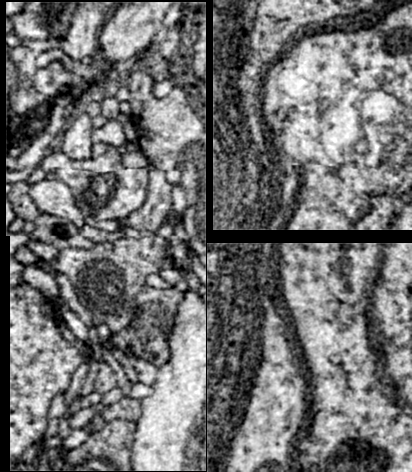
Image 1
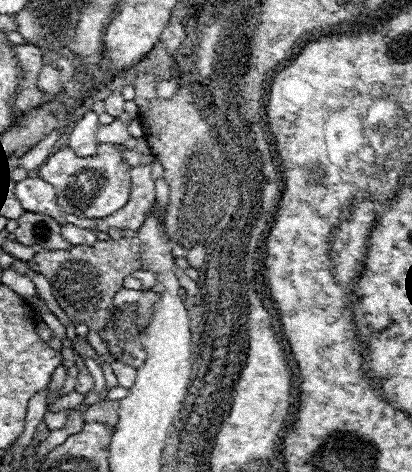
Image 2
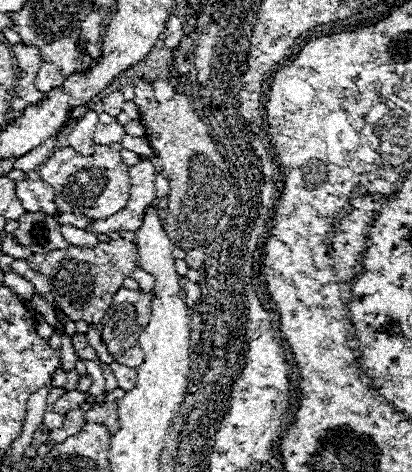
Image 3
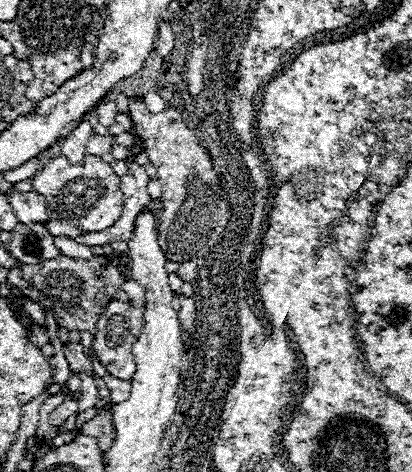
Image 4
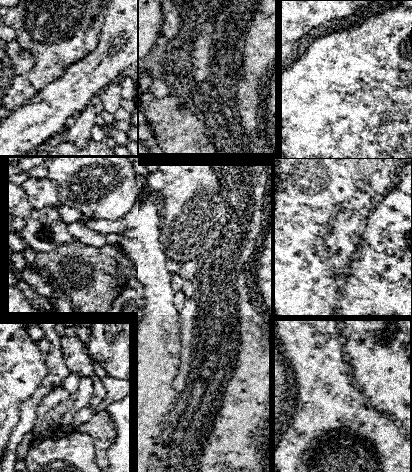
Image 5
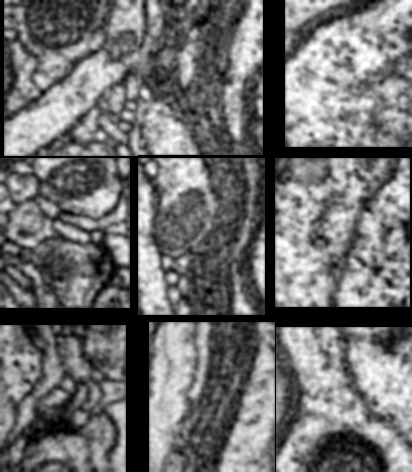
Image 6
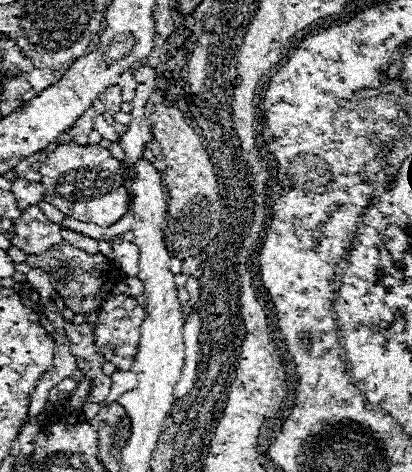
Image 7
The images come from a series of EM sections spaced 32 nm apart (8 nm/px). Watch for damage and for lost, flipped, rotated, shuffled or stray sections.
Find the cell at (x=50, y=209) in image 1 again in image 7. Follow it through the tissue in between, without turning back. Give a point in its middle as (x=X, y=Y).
(x=29, y=194)

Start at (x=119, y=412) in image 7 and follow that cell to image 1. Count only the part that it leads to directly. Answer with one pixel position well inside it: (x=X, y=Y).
(x=127, y=409)

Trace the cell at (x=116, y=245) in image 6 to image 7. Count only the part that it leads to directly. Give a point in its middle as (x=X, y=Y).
(x=126, y=256)

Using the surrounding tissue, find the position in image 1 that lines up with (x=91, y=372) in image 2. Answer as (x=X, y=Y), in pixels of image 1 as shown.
(x=112, y=371)

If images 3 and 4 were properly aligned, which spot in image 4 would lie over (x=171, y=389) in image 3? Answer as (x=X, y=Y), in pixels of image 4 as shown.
(x=165, y=400)

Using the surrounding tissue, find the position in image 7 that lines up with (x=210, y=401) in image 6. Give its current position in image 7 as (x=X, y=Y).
(x=199, y=394)

